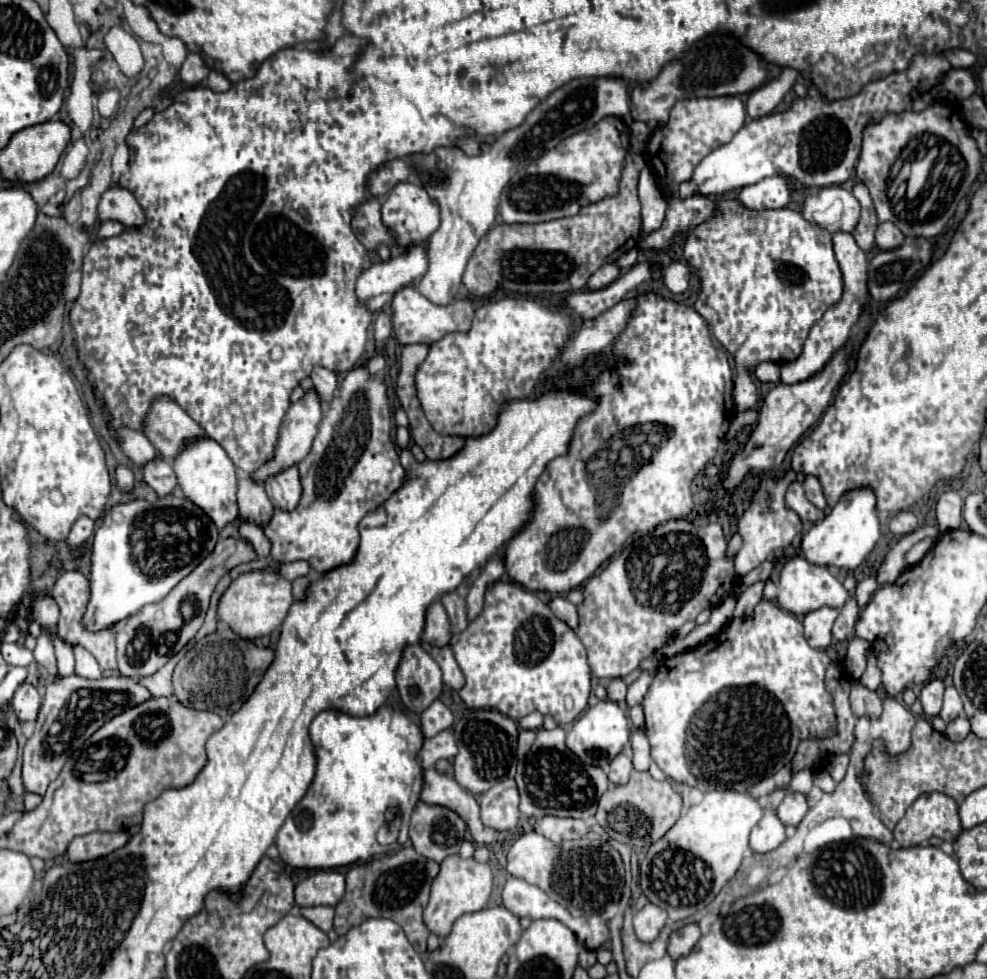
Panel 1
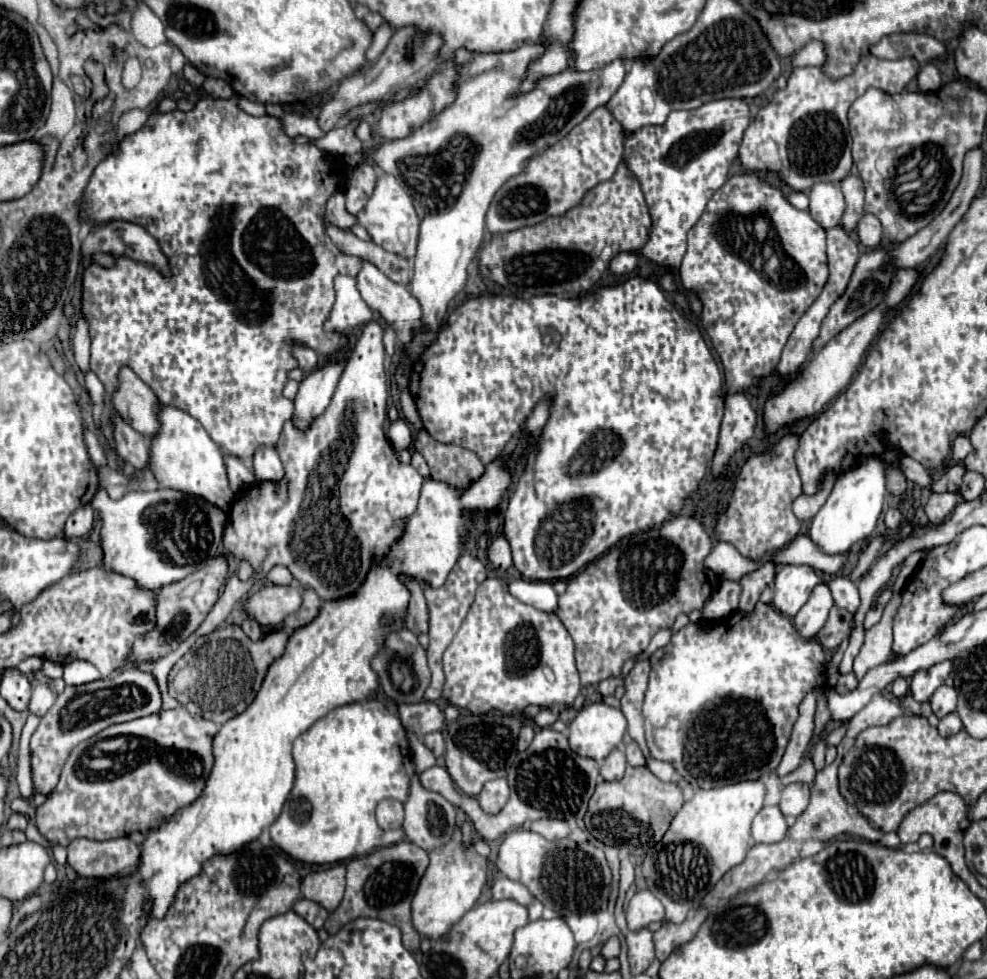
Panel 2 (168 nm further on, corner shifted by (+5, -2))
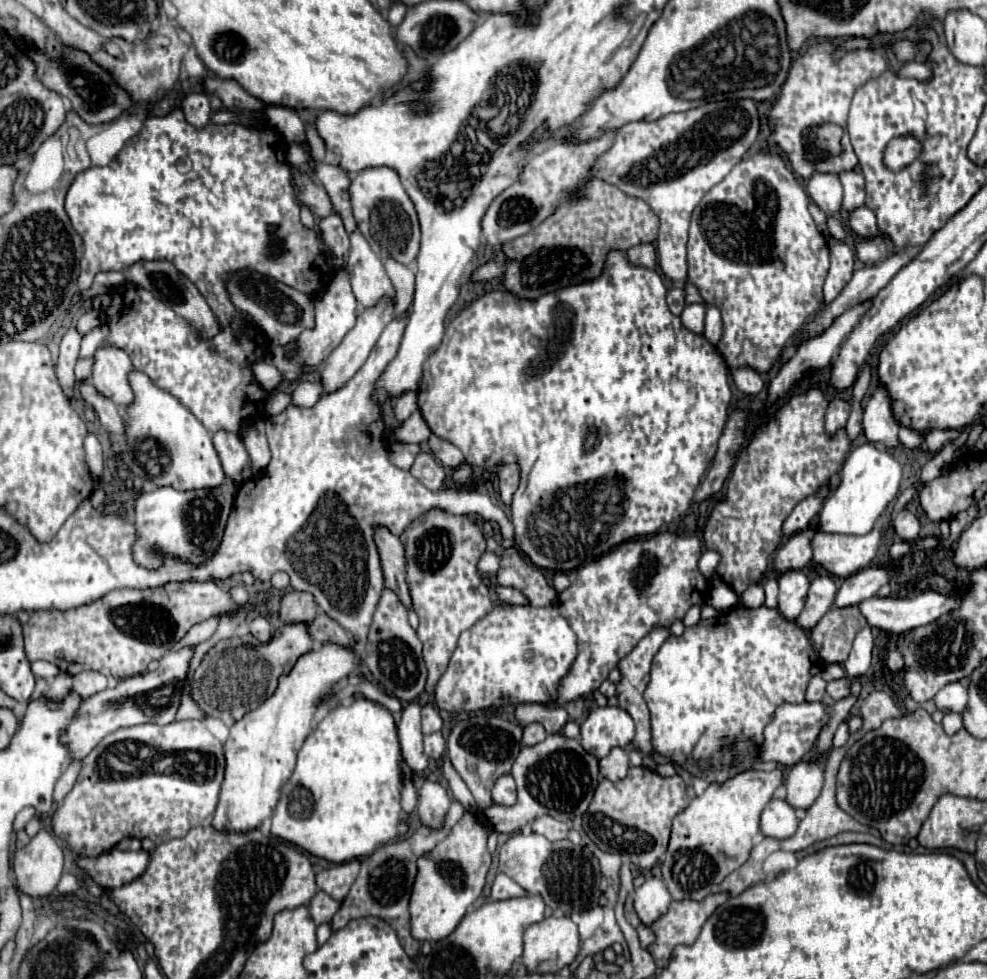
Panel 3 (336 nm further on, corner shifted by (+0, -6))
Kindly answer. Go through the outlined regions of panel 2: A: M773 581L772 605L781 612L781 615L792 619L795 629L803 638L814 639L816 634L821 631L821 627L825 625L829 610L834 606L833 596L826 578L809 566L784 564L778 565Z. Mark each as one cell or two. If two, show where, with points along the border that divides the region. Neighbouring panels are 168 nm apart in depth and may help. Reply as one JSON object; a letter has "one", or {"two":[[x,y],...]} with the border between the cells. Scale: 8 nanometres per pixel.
{"A":{"two":[[823,577],[812,589],[792,619]]}}

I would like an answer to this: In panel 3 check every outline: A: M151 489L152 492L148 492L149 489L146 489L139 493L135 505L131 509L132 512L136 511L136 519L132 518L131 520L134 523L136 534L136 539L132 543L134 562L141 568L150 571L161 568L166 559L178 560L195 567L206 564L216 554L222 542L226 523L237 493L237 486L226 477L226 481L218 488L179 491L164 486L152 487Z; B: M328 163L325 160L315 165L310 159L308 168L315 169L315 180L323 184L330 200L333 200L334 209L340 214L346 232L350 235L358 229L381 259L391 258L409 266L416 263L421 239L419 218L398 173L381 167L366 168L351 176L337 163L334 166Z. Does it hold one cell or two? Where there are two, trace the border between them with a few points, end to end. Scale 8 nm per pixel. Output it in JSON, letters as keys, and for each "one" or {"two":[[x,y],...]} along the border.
{"A":"one","B":{"two":[[352,176],[348,190],[352,214],[357,228]]}}

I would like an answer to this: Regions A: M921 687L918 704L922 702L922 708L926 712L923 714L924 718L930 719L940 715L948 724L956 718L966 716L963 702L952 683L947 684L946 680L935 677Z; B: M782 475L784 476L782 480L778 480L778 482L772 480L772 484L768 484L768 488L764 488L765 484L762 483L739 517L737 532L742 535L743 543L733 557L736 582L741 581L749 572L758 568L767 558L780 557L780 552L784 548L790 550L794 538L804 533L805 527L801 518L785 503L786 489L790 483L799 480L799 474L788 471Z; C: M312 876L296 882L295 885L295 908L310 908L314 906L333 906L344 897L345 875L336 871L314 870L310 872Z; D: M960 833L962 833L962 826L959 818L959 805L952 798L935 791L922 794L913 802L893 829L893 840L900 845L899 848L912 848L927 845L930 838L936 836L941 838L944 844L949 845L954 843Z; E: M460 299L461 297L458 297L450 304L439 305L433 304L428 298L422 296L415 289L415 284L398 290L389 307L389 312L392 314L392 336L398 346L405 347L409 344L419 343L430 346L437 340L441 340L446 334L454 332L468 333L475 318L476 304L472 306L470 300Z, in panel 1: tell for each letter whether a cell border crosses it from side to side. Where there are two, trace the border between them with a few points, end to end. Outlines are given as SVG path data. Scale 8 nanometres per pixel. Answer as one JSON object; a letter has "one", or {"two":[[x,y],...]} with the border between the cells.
{"A":{"two":[[946,683],[942,699],[939,714]]},"B":"one","C":"one","D":"one","E":"one"}

